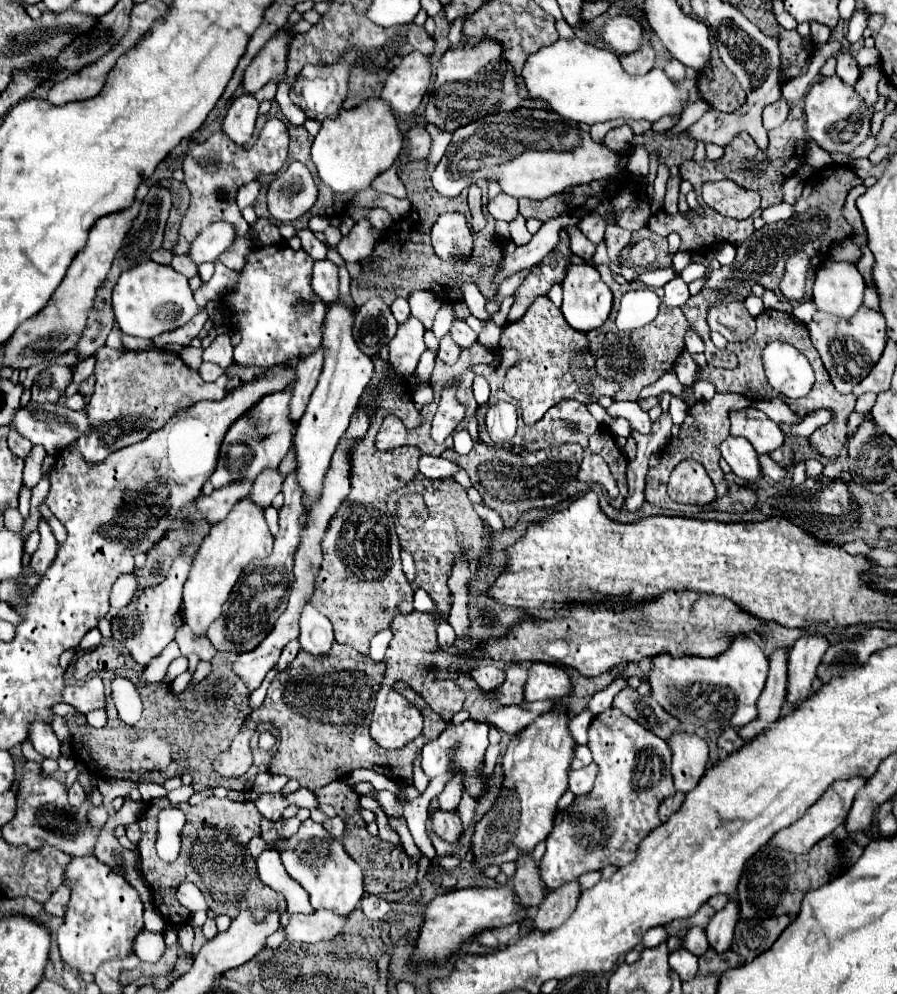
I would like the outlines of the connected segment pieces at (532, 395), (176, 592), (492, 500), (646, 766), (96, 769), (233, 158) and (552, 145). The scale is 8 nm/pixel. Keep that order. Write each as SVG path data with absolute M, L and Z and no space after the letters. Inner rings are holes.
M547 296L535 300L535 306L531 306L519 322L511 322L501 330L499 346L521 352L519 364L507 372L503 390L517 400L527 426L534 425L551 406L561 400L579 400L589 404L601 394L613 396L619 390L617 382L603 380L593 370L595 360L587 348L585 334L573 330L563 318L561 310L555 308Z
M189 544L187 548L181 550L181 554L173 560L171 570L167 572L165 580L157 586L147 586L139 592L137 598L133 598L127 606L123 606L115 618L111 618L111 630L113 630L113 638L121 644L125 644L125 648L129 650L131 658L139 664L139 666L147 666L155 656L159 656L165 646L175 638L175 626L171 624L173 614L179 610L181 606L181 590L183 584L193 568L193 558L199 550L199 544Z
M481 438L479 442L475 442L473 450L465 456L457 454L453 448L445 450L441 456L465 468L465 472L471 478L471 484L479 490L483 504L495 510L503 518L507 528L513 528L517 518L529 508L543 508L543 506L549 508L561 500L587 492L589 488L589 484L583 484L577 478L583 460L583 448L579 444L563 444L559 448L537 450L535 464L533 464L533 452L511 454L509 450L485 444Z
M607 708L599 716L593 718L589 726L589 750L593 752L593 762L597 764L597 780L589 794L575 798L575 802L563 810L557 812L553 820L553 830L547 836L547 852L541 858L541 876L547 888L555 890L563 886L565 882L589 872L589 870L601 870L609 864L613 866L625 866L635 858L635 850L639 842L661 824L657 806L667 794L675 794L673 778L671 778L671 750L665 740L651 734L645 726L639 722L627 718L617 708Z
M217 652L215 658L211 660L211 672L209 676L199 682L195 688L187 688L185 692L181 692L179 696L169 694L169 688L161 682L161 684L151 684L147 688L141 688L141 700L143 700L143 716L137 724L129 726L125 724L115 706L107 706L107 714L109 720L103 728L93 728L87 724L85 716L73 714L67 716L67 724L71 728L71 746L73 746L73 758L75 760L83 760L83 764L87 766L87 770L93 776L99 776L101 780L131 780L131 782L157 782L161 784L165 778L171 776L181 776L185 772L189 772L193 776L193 790L199 794L205 788L217 788L217 786L225 786L231 790L239 790L239 792L249 792L253 786L253 778L255 778L255 770L253 774L243 774L239 778L225 778L221 776L215 768L213 768L213 758L217 758L223 750L227 750L227 746L231 744L231 740L235 738L235 734L241 730L245 716L251 712L249 708L249 696L241 684L241 680L233 674L231 664L237 658L237 654L231 652ZM203 720L207 724L205 732L197 732L195 730L195 722Z
M269 118L265 122L257 142L249 150L245 150L243 146L235 146L235 142L231 142L231 138L227 138L221 132L215 132L205 142L195 144L193 150L189 150L183 156L183 172L185 172L185 184L191 190L191 204L181 222L179 240L171 252L187 254L191 240L203 228L219 220L229 222L235 234L245 238L251 226L245 222L245 218L241 216L241 210L237 208L237 202L235 202L237 190L261 174L277 174L287 160L287 146L289 146L289 132L279 118Z
M519 108L481 118L455 130L431 182L433 188L447 198L459 196L479 180L495 180L501 184L501 190L513 198L545 200L571 186L613 178L617 170L619 156L607 150L607 146L595 144L579 124L549 110ZM473 172L483 172L483 178L473 178Z

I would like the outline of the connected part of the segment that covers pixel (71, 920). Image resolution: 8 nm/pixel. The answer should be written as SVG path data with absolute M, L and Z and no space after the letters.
M95 856L73 858L71 864L65 868L65 884L69 884L69 888L71 888L71 900L69 900L67 912L63 916L63 924L56 932L57 944L61 950L63 962L79 974L83 974L83 972L95 974L97 968L107 960L133 956L135 954L133 942L139 936L139 932L143 930L143 902L141 902L137 890L131 888L125 882L125 878L111 872L109 866L101 864Z

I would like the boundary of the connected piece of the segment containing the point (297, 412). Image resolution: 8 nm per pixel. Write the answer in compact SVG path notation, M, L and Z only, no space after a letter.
M319 346L307 358L297 360L297 366L295 366L297 380L295 380L295 390L293 390L293 398L291 398L291 418L295 422L299 422L299 418L303 416L309 396L313 394L313 390L317 386L319 374L323 370L323 358L325 358L325 350L323 350L323 346Z

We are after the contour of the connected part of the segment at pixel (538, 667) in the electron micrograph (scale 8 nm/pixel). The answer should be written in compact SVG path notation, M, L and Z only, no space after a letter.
M531 662L527 686L523 688L525 700L561 700L571 692L571 682L563 666L549 662Z

